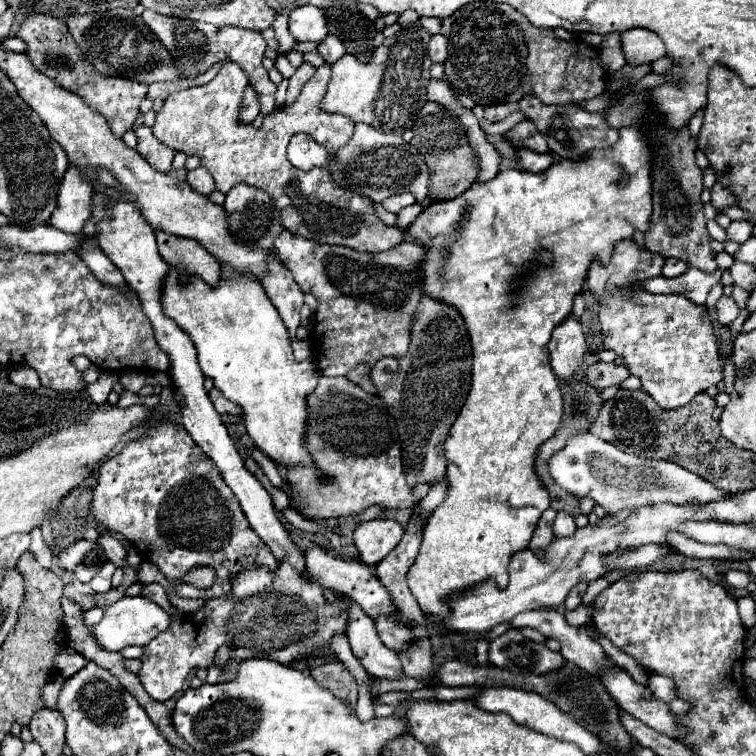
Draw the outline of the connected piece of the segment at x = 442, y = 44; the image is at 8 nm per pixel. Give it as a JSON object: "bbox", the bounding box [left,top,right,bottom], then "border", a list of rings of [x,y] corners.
{"bbox":[429,34,447,62],"border":[[[433,34],[429,40],[429,56],[433,62],[443,62],[447,58],[447,40],[441,34]]]}

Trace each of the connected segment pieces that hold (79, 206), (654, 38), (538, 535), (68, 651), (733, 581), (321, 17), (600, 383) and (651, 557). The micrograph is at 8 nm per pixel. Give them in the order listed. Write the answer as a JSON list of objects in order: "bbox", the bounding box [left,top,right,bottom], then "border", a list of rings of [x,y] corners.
[{"bbox":[49,166,93,234],"border":[[[69,166],[59,186],[57,210],[53,212],[49,226],[61,232],[79,234],[85,222],[91,218],[91,196],[93,196],[93,190],[85,180],[81,180],[79,170]]]},{"bbox":[621,28,667,66],"border":[[[633,28],[633,30],[623,32],[621,44],[623,44],[627,64],[631,64],[631,66],[651,64],[667,54],[661,38],[655,32],[649,32],[643,28]]]},{"bbox":[529,508,557,556],"border":[[[549,508],[549,510],[543,512],[543,516],[541,516],[541,520],[537,524],[537,530],[535,530],[535,534],[533,534],[531,542],[529,542],[529,550],[537,552],[537,556],[541,552],[545,552],[545,548],[549,548],[549,544],[555,538],[553,536],[553,520],[555,520],[555,516],[557,516],[557,512]]]},{"bbox":[55,646,89,678],"border":[[[65,646],[61,648],[59,656],[55,656],[55,668],[59,670],[59,674],[63,678],[71,678],[73,674],[79,672],[79,668],[83,668],[83,664],[89,662],[87,658],[83,658],[79,652],[75,652],[73,648]]]},{"bbox":[725,570,749,590],"border":[[[729,570],[729,572],[725,574],[725,582],[727,582],[731,588],[735,588],[735,590],[743,590],[743,588],[747,588],[747,584],[749,584],[749,574],[739,572],[739,570]]]},{"bbox":[289,4,329,42],"border":[[[311,4],[301,6],[289,14],[289,30],[297,42],[321,42],[329,34],[325,12]]]},{"bbox":[585,364,629,390],"border":[[[593,364],[585,370],[585,382],[597,390],[615,386],[629,376],[629,370],[623,364]]]},{"bbox":[605,544,679,570],"border":[[[645,544],[635,550],[617,552],[617,556],[609,556],[605,564],[609,564],[609,570],[635,570],[643,566],[651,566],[655,560],[665,560],[671,556],[677,556],[679,550],[669,544]]]}]

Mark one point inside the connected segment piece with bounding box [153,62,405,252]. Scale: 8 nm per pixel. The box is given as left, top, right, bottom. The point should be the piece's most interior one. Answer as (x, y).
(204, 121)

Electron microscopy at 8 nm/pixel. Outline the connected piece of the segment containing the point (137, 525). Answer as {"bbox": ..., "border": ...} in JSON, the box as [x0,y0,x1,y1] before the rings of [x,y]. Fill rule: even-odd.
{"bbox":[91,420,279,598],"border":[[[167,420],[151,424],[145,436],[129,442],[117,456],[101,464],[97,486],[93,488],[91,512],[95,516],[95,522],[103,530],[125,536],[143,560],[155,564],[165,574],[173,592],[181,598],[221,598],[229,594],[231,578],[235,574],[257,566],[265,566],[271,572],[277,572],[279,568],[279,562],[267,550],[263,540],[251,530],[235,494],[217,472],[213,460],[209,460],[209,456],[201,452],[201,448],[193,442],[183,426]],[[193,566],[211,566],[215,570],[217,576],[211,588],[199,590],[183,582],[183,576]]]}

